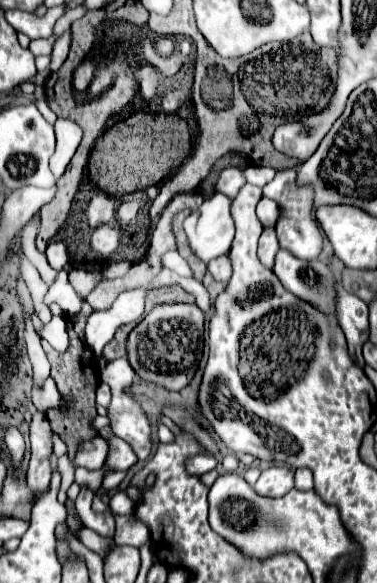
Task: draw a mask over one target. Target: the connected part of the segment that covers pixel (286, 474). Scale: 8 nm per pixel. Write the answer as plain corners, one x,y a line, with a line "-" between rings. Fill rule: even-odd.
285,465
269,467
261,473
259,481
255,483
255,491
265,497
283,497
295,487
293,475
295,471
291,467
285,467

